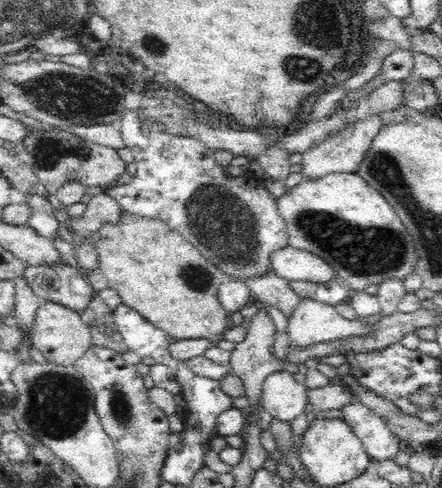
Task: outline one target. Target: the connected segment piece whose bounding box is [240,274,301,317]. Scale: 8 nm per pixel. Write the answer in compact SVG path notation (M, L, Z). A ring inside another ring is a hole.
M274 274L246 277L240 281L250 289L253 301L275 306L287 317L293 313L294 307L301 299L289 281Z

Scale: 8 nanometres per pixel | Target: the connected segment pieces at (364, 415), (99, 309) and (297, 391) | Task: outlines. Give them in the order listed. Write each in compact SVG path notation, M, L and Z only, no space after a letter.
M355 400L348 406L340 408L340 411L342 411L341 418L361 440L369 458L377 458L382 462L393 460L398 454L401 438L388 428L384 419L368 409L368 406Z
M95 296L81 312L84 324L90 327L94 346L111 348L122 354L128 347L115 326L113 308Z
M273 372L264 381L261 402L274 419L290 423L305 412L308 404L306 386L300 380L296 381L292 372Z

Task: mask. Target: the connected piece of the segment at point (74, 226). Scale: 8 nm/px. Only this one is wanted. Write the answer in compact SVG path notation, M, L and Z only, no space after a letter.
M104 193L93 196L80 217L71 218L71 230L75 231L77 241L91 236L100 230L102 224L116 224L122 218L124 210L118 202Z

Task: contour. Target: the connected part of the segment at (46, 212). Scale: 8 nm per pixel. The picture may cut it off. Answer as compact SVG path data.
M38 194L29 195L25 202L22 202L28 207L28 226L38 233L38 236L55 240L60 227L58 220L54 217L54 208L50 202L38 196Z

